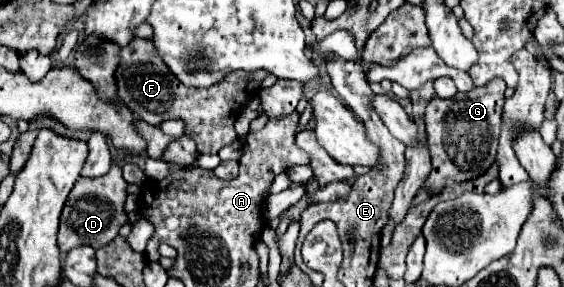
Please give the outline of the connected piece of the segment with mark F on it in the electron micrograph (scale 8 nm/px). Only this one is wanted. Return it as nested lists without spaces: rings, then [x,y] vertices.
[[[134,37],[126,47],[122,47],[120,63],[114,77],[118,83],[118,97],[134,111],[136,117],[150,125],[160,125],[166,119],[180,117],[186,121],[186,133],[190,133],[198,143],[198,151],[218,153],[224,145],[236,141],[234,117],[248,101],[256,97],[266,73],[232,71],[222,83],[210,89],[186,89],[182,87],[182,83],[178,83],[178,79],[174,79],[174,75],[170,75],[170,71],[166,71],[166,65],[162,63],[162,59],[158,59],[158,53],[154,53],[154,45],[150,43],[150,39]]]

